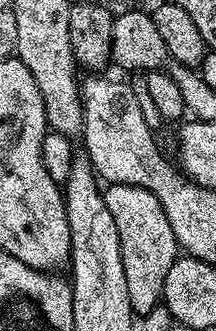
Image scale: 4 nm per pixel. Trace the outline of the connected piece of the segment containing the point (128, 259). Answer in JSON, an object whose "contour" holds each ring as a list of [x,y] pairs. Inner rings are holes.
{"contour":[[[109,185],[104,194],[107,211],[111,211],[115,227],[119,227],[123,271],[127,275],[127,291],[131,291],[131,307],[134,314],[144,315],[162,304],[165,276],[179,253],[175,231],[171,231],[171,223],[167,223],[167,215],[151,191],[138,185]],[[148,257],[153,257],[150,265],[145,262]]]}

